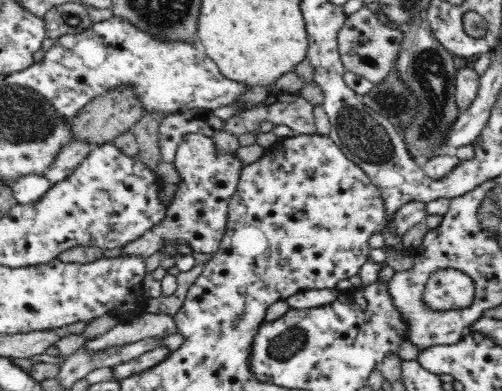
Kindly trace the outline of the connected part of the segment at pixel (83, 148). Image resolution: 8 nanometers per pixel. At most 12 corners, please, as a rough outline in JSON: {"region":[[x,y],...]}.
{"region":[[74,139],[42,175],[63,181],[91,153],[93,143]]}

